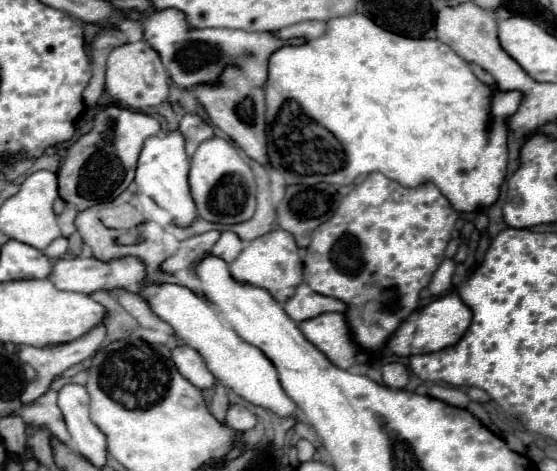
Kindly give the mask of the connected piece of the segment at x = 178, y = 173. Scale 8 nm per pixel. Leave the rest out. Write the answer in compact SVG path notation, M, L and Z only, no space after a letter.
M180 130L160 132L158 136L148 138L142 146L136 166L134 182L138 184L138 190L142 194L148 194L160 208L168 210L172 222L178 226L188 226L196 218L196 204L192 202L188 190L188 168L190 168L190 158L186 156L184 136L180 134Z

